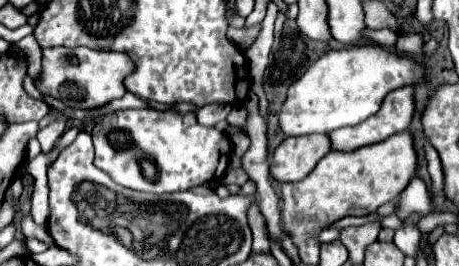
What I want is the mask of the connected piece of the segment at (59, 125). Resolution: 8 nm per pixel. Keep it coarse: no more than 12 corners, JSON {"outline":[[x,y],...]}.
{"outline":[[66,118],[50,122],[36,136],[42,150],[50,152],[66,130]]}

